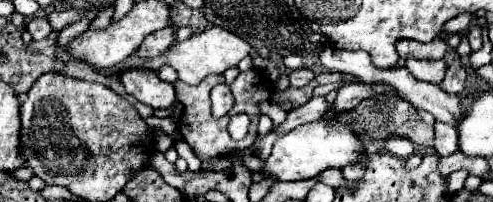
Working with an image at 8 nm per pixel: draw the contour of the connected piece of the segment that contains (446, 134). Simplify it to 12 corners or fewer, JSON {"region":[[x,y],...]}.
{"region":[[435,122],[435,154],[458,150],[455,127]]}

